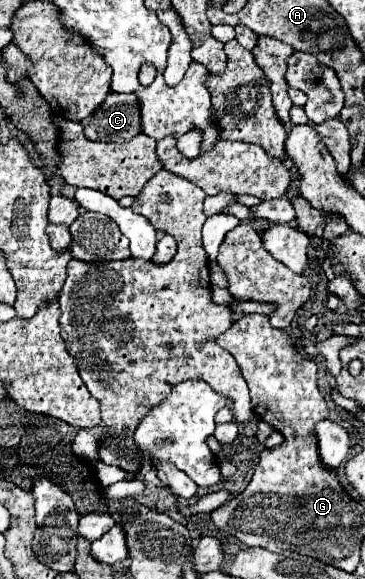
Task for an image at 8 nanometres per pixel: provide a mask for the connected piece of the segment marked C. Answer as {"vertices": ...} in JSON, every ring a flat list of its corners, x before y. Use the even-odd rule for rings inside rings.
{"vertices":[[108,93,104,103,82,121,84,133,92,141,124,143,142,133,140,101,136,93]]}

